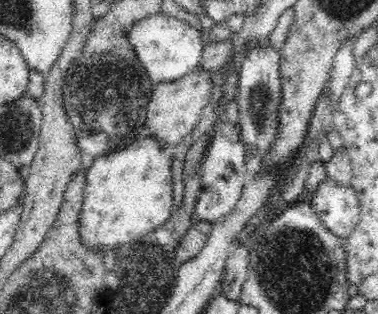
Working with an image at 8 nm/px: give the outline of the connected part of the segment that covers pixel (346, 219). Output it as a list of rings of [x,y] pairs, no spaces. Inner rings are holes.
[[[327,177],[308,202],[334,235],[350,236],[358,225],[360,202],[351,185],[343,186]]]

